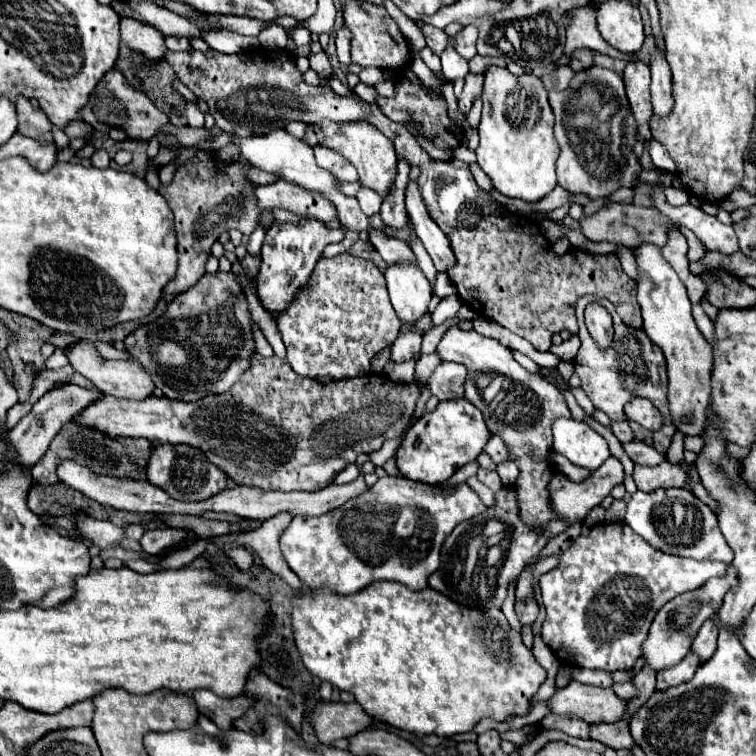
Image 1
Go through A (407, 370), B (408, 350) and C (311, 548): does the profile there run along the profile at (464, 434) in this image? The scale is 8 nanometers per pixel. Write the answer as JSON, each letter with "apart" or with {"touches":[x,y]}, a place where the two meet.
{"A":"apart","B":"apart","C":{"touches":[421,481]}}

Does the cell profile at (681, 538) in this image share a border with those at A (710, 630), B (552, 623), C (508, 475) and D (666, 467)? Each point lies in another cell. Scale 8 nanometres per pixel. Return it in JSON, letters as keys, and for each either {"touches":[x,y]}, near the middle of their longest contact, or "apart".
{"A":"apart","B":{"touches":[669,553]},"C":"apart","D":{"touches":[661,488]}}

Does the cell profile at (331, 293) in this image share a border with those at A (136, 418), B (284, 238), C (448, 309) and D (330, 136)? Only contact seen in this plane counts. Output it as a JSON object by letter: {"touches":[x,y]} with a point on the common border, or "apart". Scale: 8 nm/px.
{"A":{"touches":[299,373]},"B":{"touches":[299,289]},"C":"apart","D":"apart"}

